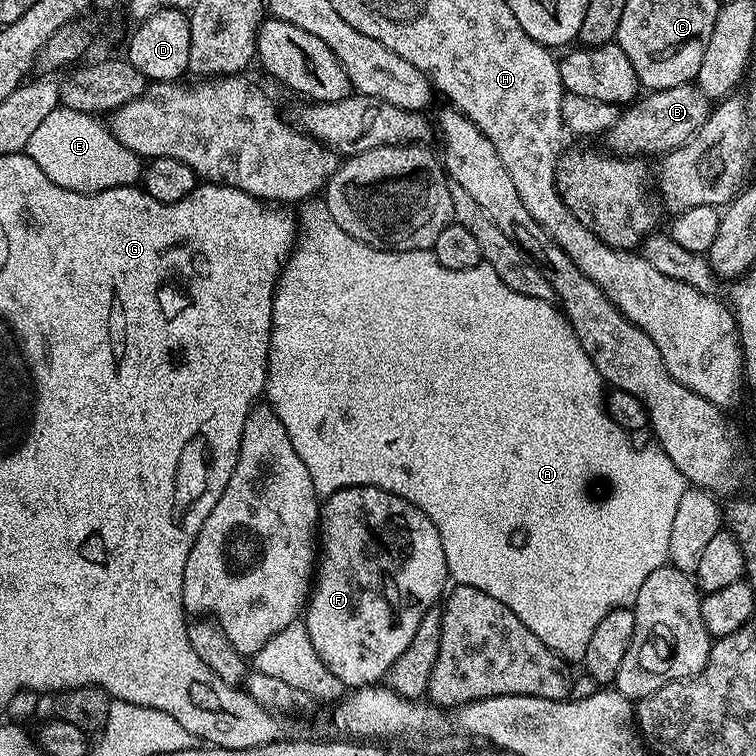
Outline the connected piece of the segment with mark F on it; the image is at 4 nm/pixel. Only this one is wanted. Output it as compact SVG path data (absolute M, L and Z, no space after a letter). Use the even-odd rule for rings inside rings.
M374 486L343 488L327 496L320 509L318 532L318 563L314 569L314 583L302 622L310 634L310 642L314 642L314 650L318 650L318 658L322 658L322 662L328 667L330 674L334 674L334 678L338 678L352 690L375 685L387 677L394 658L398 658L398 654L402 654L402 650L410 646L410 638L414 638L414 630L418 630L418 622L422 622L422 614L426 614L426 610L437 607L438 601L445 595L444 583L449 583L450 577L446 566L446 554L442 550L442 538L438 538L438 530L434 522L430 522L430 518L422 514L422 510L398 498L393 492Z

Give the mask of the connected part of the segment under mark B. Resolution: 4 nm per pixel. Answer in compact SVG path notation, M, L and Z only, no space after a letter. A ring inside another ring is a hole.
M693 83L655 89L637 99L621 113L615 125L606 134L609 144L607 147L613 153L627 156L660 156L670 153L697 132L711 109L711 101L702 95Z

